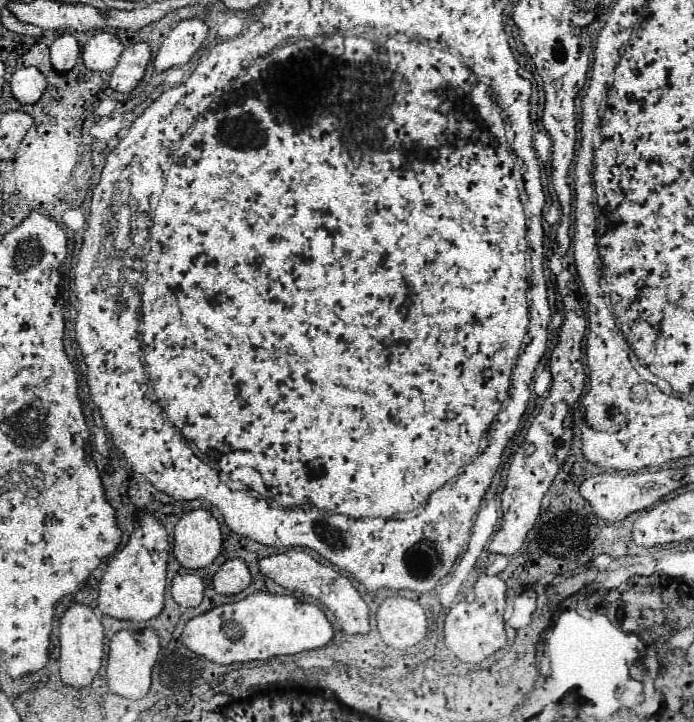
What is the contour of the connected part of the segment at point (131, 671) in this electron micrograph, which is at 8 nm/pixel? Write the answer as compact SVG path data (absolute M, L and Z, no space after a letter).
M153 628L145 630L119 630L109 640L107 656L107 684L109 688L125 698L141 698L147 694L151 684L151 670L159 654L159 636Z

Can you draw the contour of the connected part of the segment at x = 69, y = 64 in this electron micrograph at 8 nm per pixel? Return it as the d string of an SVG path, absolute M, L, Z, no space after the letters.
M63 34L51 44L51 62L55 70L69 72L79 58L79 44L73 34Z

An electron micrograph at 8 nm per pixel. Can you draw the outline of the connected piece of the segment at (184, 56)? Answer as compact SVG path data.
M181 20L163 40L153 60L155 70L163 72L173 66L187 64L197 48L207 38L207 24L203 20Z

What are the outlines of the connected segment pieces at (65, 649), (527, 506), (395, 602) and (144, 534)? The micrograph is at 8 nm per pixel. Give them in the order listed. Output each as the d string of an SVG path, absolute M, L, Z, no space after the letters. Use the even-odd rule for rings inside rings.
M71 604L59 622L59 674L69 686L83 688L91 684L93 676L99 672L103 660L103 626L99 616L87 604Z
M581 368L581 382L555 382L553 384L553 374L552 374L552 386L549 391L545 402L543 402L543 408L539 412L539 416L535 416L527 428L527 434L525 434L525 442L523 446L519 448L519 454L513 454L511 458L511 464L509 464L509 476L507 476L507 484L501 492L501 500L503 500L503 522L501 522L501 528L495 532L493 540L489 542L489 552L493 554L515 554L521 544L525 542L525 536L527 532L533 528L535 520L539 518L539 510L541 510L541 500L543 500L543 494L549 490L553 478L557 476L559 468L563 466L563 460L567 458L567 452L571 448L571 436L567 430L563 430L563 420L567 416L567 412L571 410L571 406L577 402L575 398L579 398L579 394L583 392L583 368Z
M401 596L385 598L375 618L383 642L393 648L409 648L417 644L427 630L425 610L415 600Z
M141 510L141 516L137 516L135 526L137 528L129 536L129 542L123 546L123 550L119 554L115 552L107 560L107 568L99 584L97 606L101 614L141 622L157 616L163 608L163 592L167 586L166 568L171 548L169 548L169 536L155 518L155 514Z

